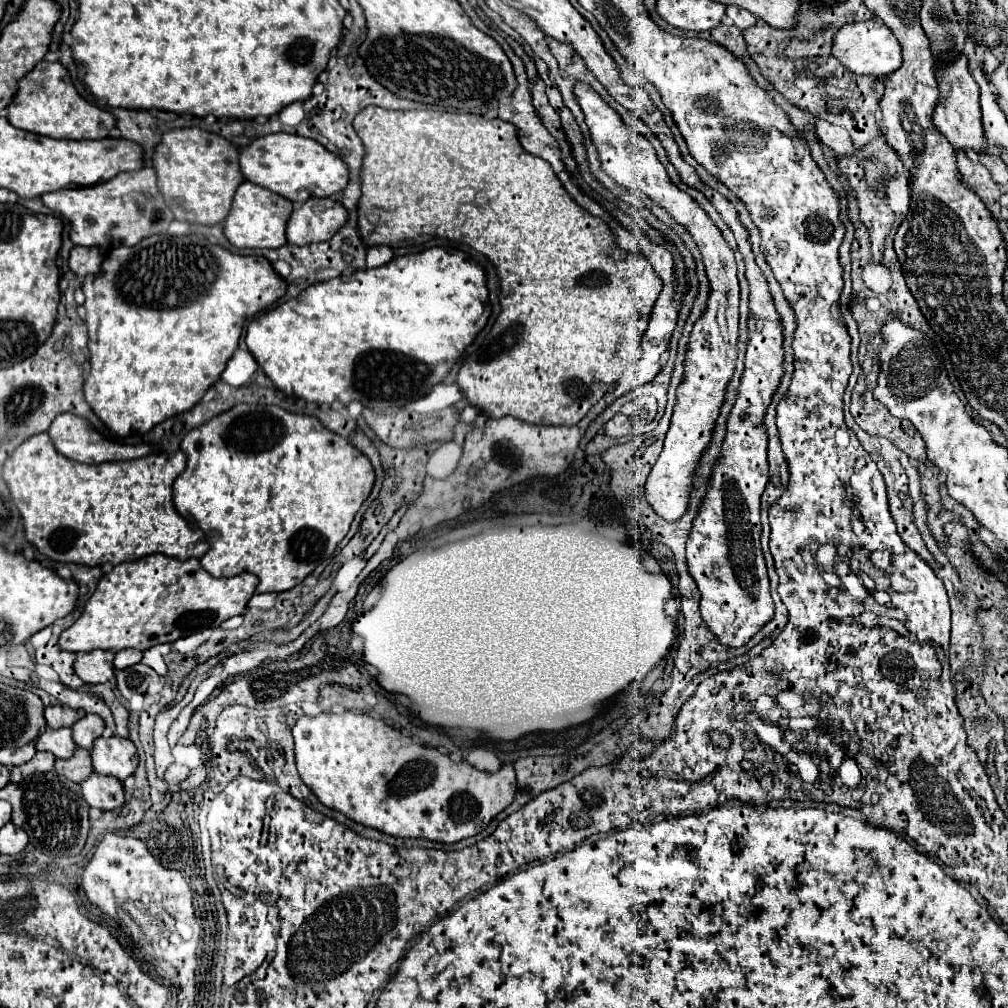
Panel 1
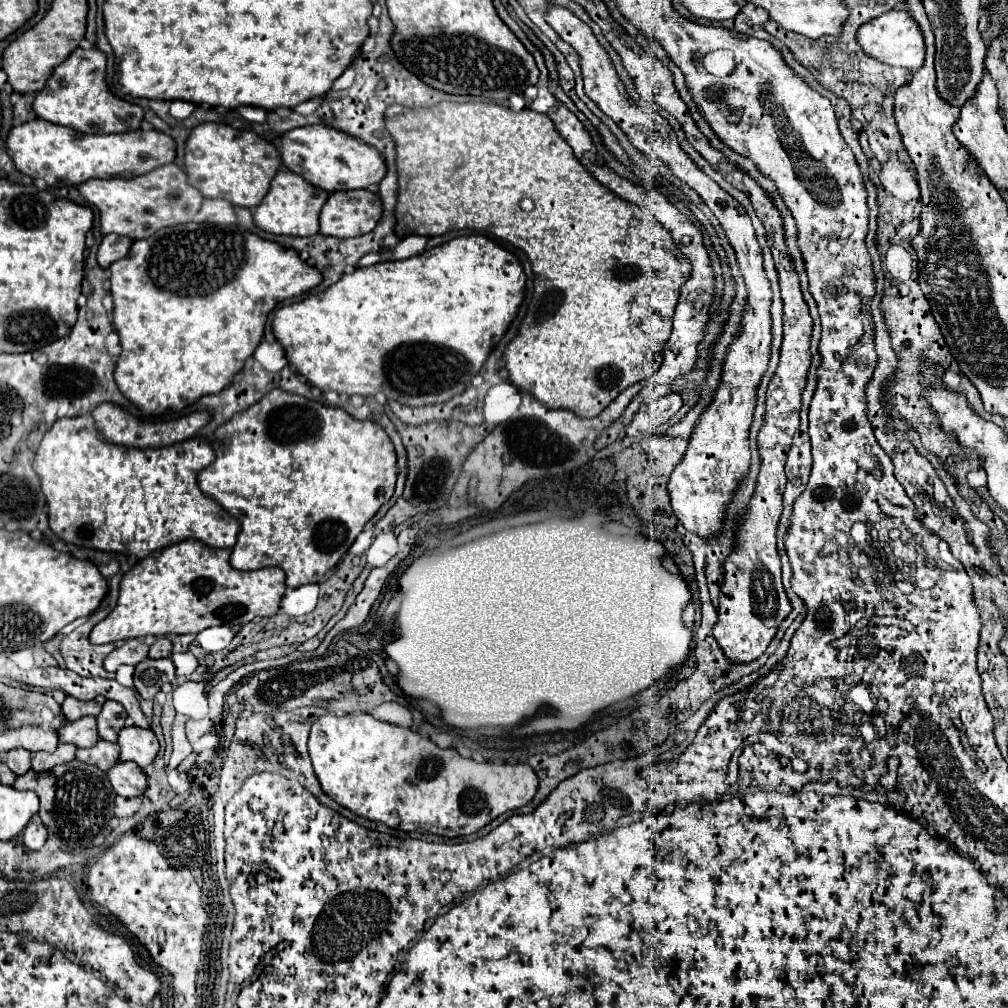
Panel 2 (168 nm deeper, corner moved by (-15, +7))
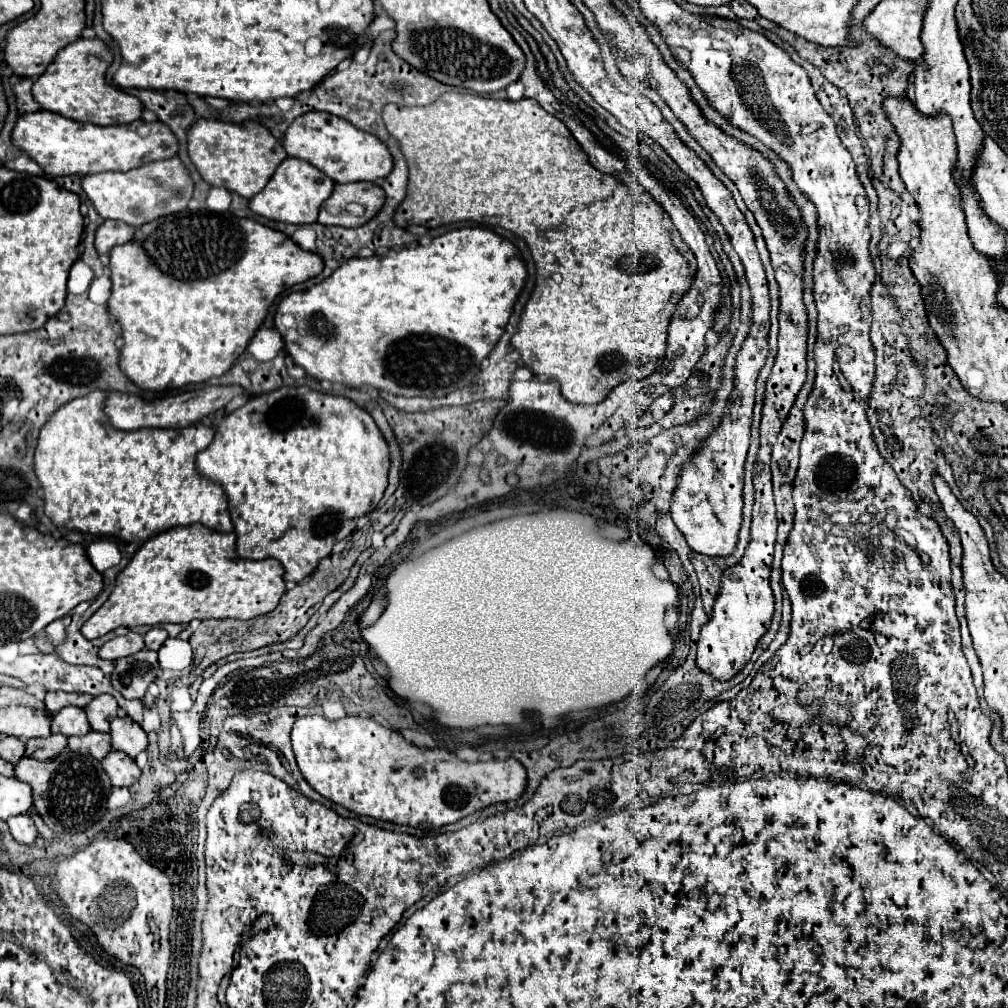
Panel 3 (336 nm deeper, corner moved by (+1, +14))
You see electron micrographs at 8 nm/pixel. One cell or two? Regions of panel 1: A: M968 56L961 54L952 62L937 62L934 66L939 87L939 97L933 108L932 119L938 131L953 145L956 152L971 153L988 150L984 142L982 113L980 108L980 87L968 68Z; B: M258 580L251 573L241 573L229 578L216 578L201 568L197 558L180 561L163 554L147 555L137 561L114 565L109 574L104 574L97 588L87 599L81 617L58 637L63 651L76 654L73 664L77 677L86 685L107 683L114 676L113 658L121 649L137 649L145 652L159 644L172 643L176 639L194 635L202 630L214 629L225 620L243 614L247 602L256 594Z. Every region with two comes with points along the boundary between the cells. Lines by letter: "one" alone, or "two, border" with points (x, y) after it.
A: one
B: two, border (114, 652), (110, 649), (94, 649), (76, 654)

